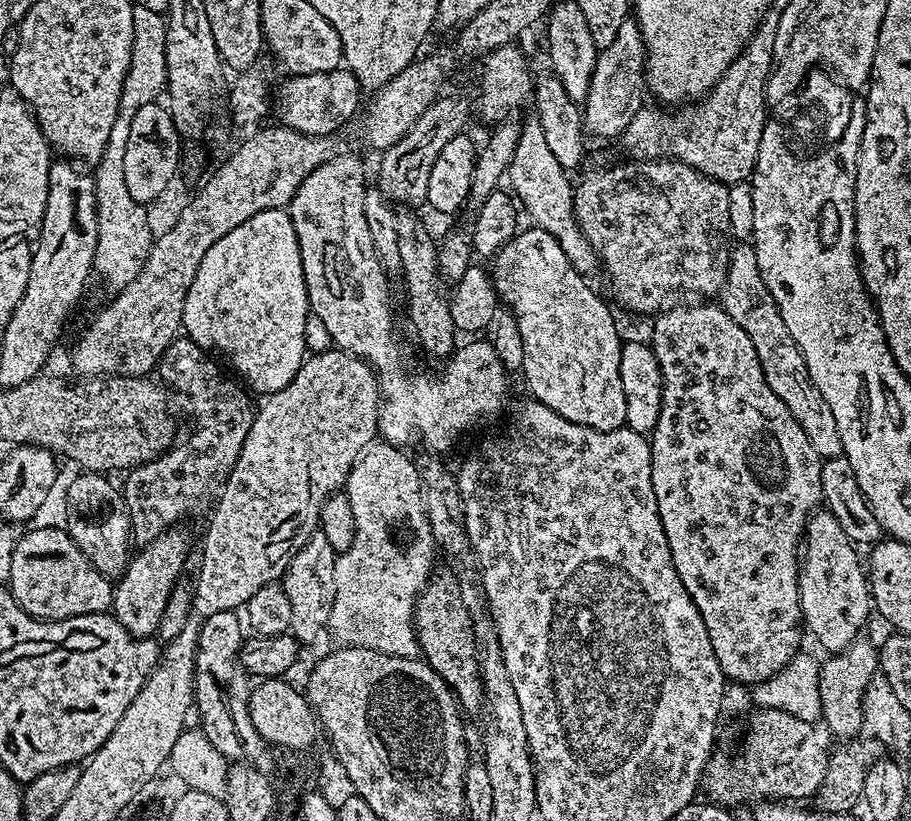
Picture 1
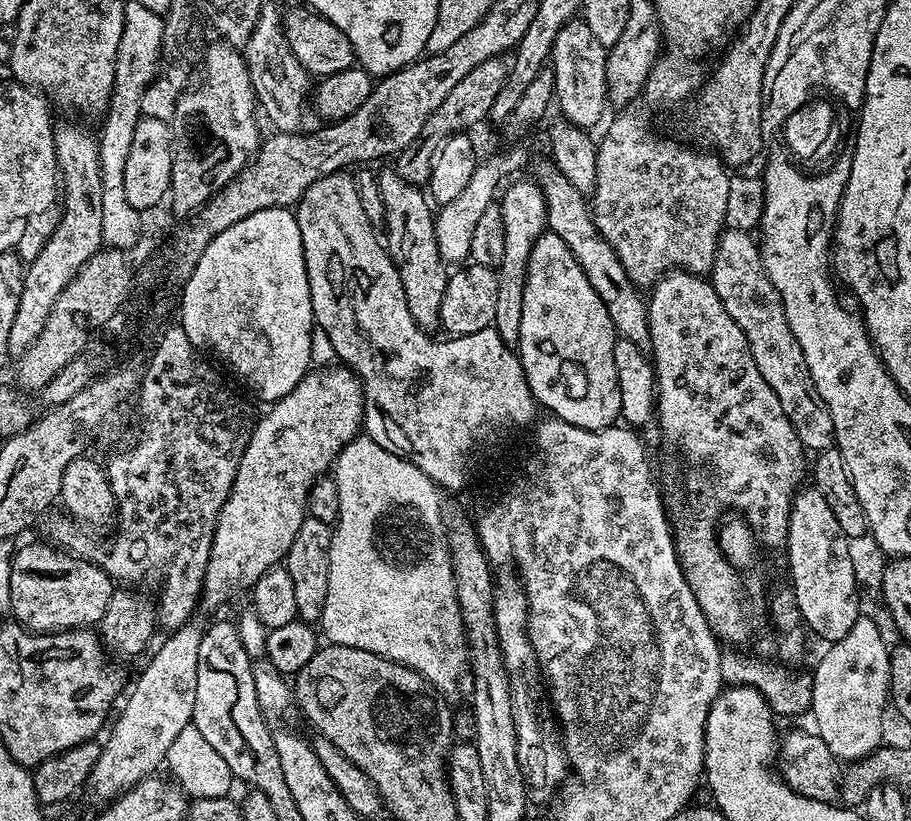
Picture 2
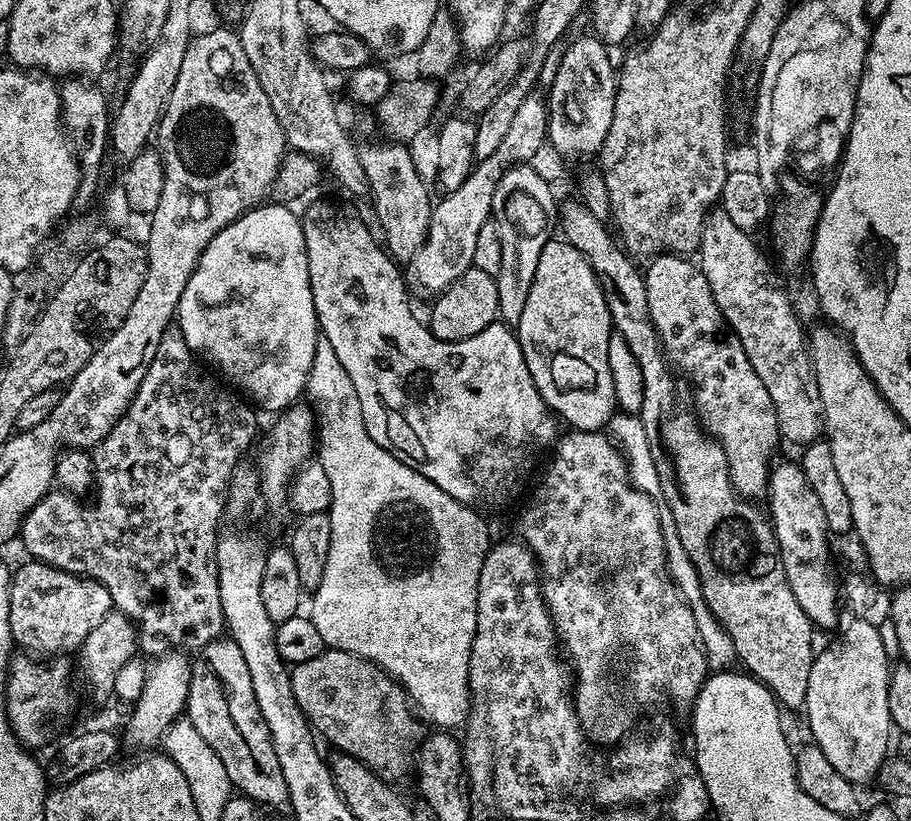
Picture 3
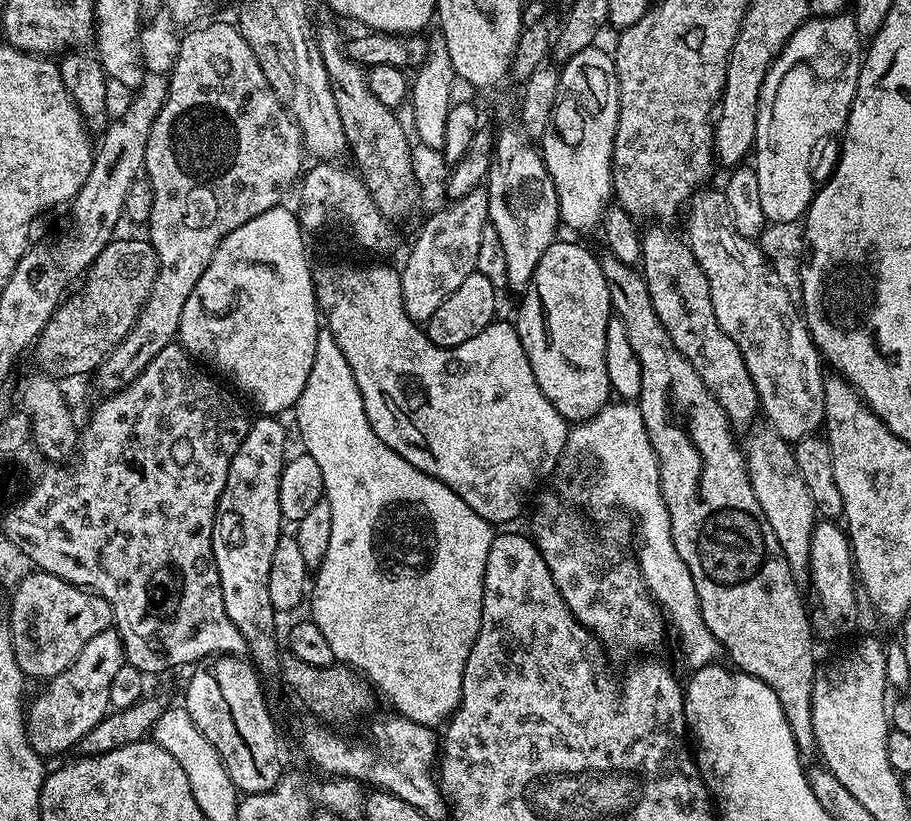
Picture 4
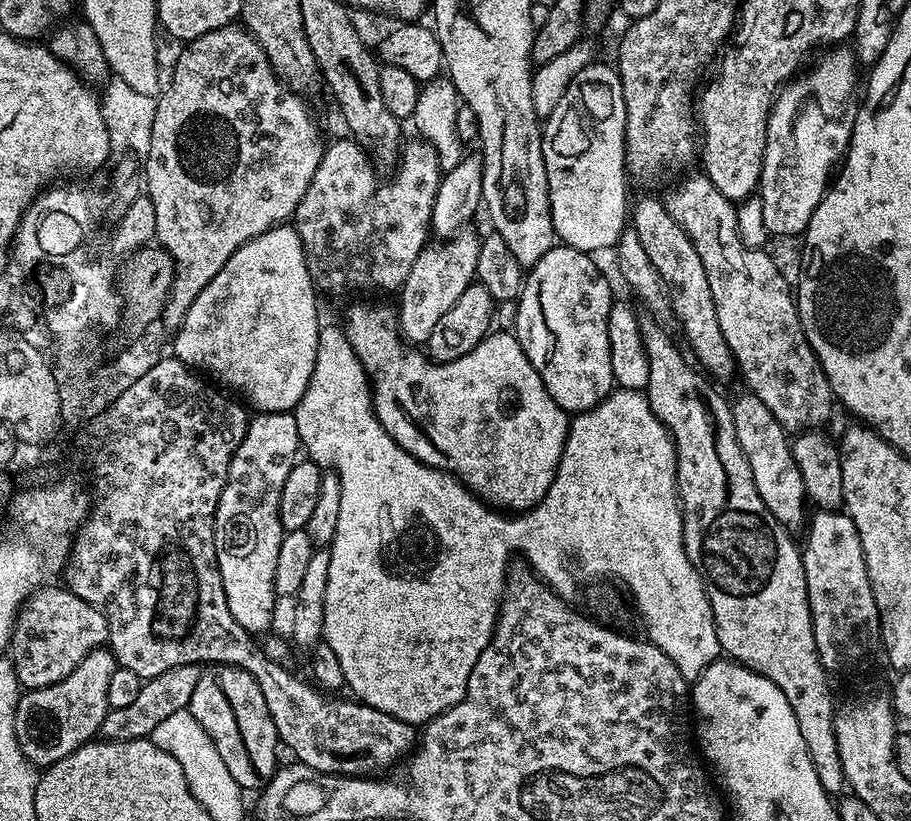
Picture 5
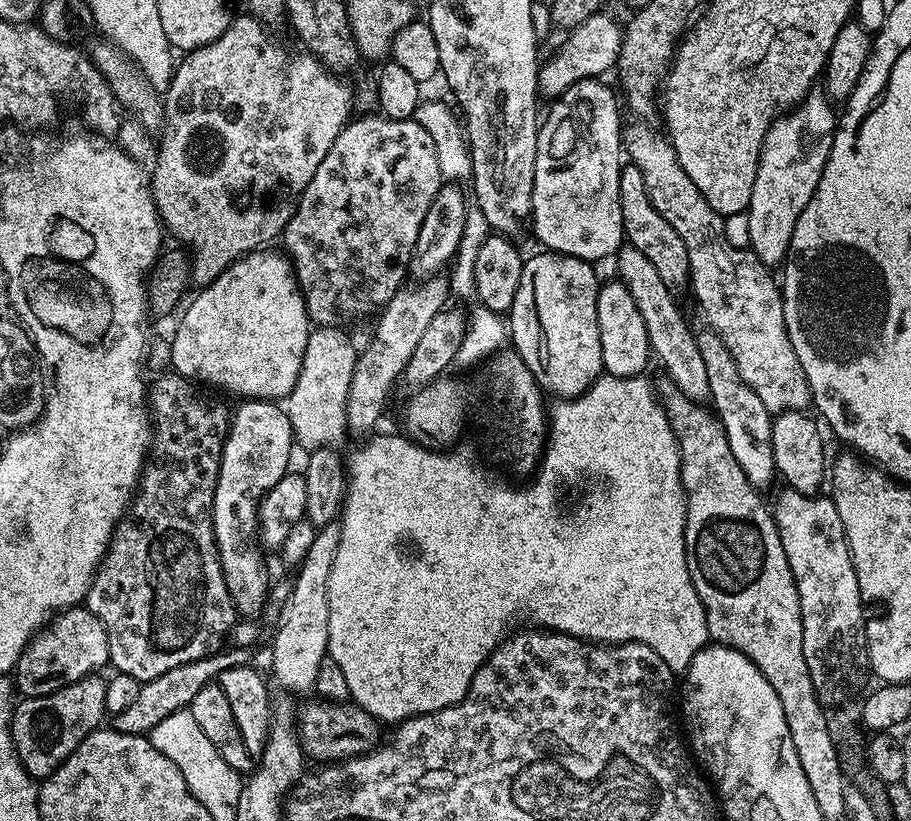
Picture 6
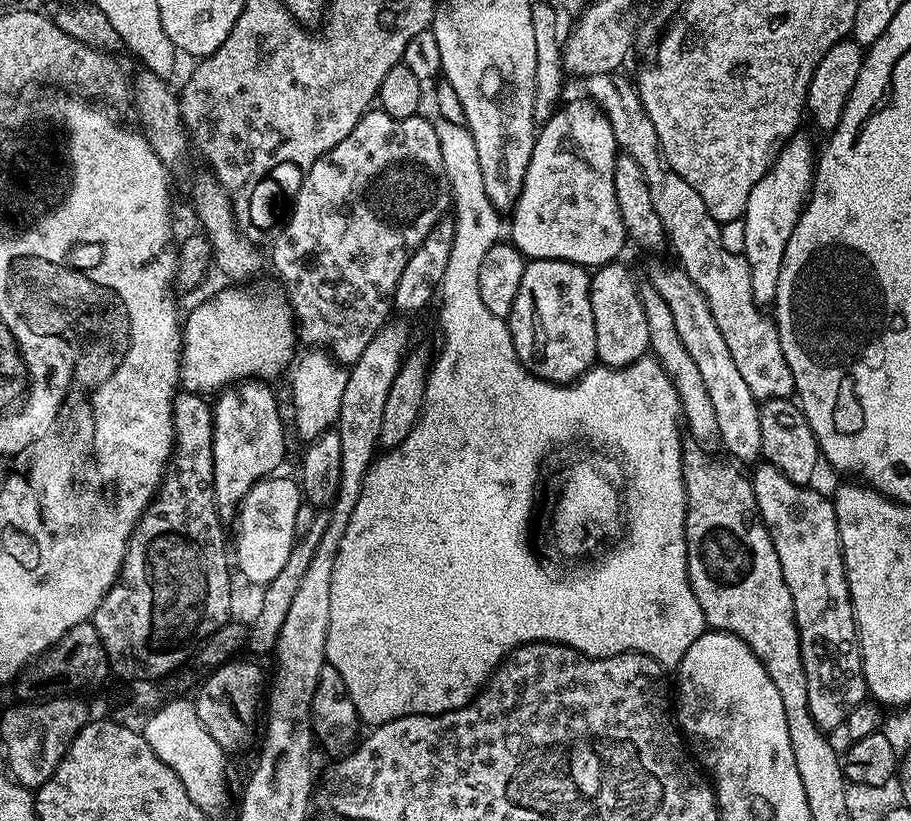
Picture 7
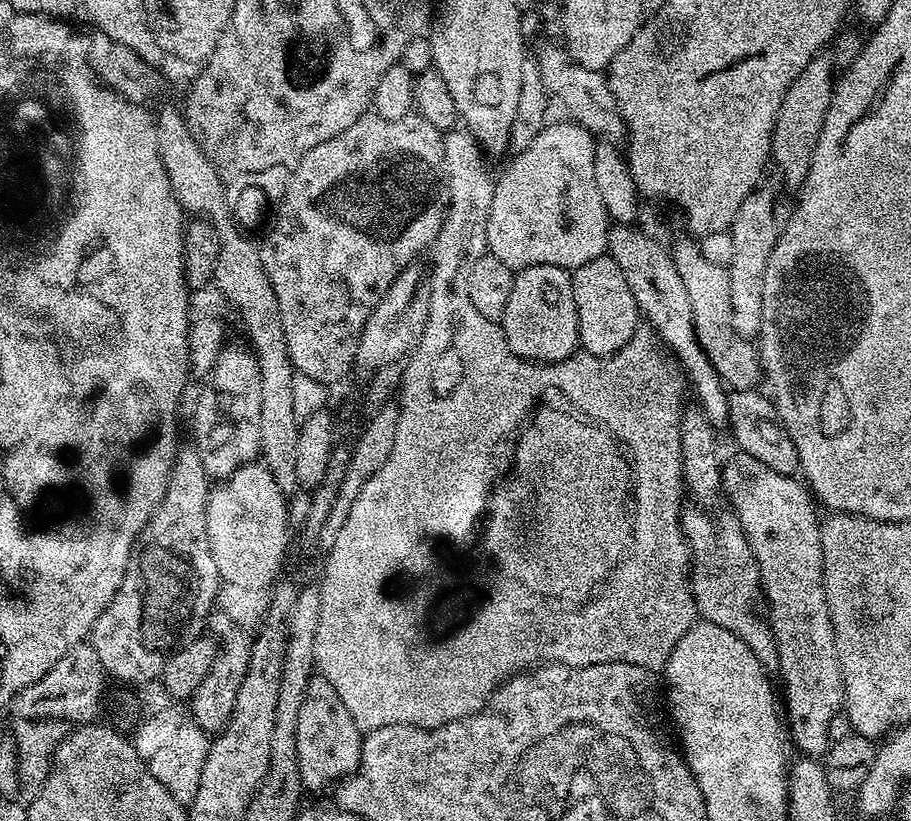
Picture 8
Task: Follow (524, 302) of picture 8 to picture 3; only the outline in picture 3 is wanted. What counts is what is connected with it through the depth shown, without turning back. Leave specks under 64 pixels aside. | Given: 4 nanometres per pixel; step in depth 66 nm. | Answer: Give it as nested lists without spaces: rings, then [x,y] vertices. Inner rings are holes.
[[[553,238],[542,250],[542,258],[538,258],[538,274],[534,274],[534,286],[530,286],[530,298],[526,298],[526,310],[522,310],[522,318],[518,325],[518,335],[522,354],[526,358],[526,366],[530,366],[530,378],[534,378],[534,386],[542,394],[542,398],[548,403],[548,407],[561,421],[568,423],[569,429],[577,432],[599,432],[611,421],[617,411],[616,399],[614,398],[614,378],[610,378],[610,338],[614,334],[612,315],[606,306],[606,298],[602,294],[602,286],[586,258],[574,246],[570,246],[563,238]]]

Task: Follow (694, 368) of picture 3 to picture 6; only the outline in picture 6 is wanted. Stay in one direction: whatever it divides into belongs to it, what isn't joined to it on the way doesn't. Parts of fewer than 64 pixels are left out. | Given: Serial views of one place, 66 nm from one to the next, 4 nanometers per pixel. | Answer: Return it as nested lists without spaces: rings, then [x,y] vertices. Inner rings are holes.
[[[628,162],[621,167],[618,194],[627,243],[633,244],[638,250],[642,250],[642,254],[646,254],[646,258],[650,258],[654,270],[658,270],[662,282],[666,282],[669,288],[679,290],[683,284],[685,287],[690,280],[690,258],[686,242],[682,242],[682,238],[678,238],[678,230],[674,230],[674,226],[670,226],[670,222],[666,222],[666,218],[662,218],[662,214],[654,210],[654,202],[650,202],[646,181],[638,166]]]

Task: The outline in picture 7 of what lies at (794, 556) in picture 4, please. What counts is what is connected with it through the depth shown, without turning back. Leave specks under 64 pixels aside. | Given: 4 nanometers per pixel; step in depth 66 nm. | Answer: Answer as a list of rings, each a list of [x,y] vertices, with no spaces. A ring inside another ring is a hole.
[[[675,263],[672,264],[650,265],[647,279],[658,290],[658,294],[666,298],[666,306],[670,306],[670,315],[674,317],[674,327],[678,329],[678,338],[682,338],[682,346],[686,346],[690,358],[698,362],[698,371],[702,373],[702,382],[706,382],[706,391],[710,394],[710,402],[718,418],[719,443],[728,447],[729,457],[759,461],[762,456],[760,404],[734,363],[730,346],[726,346],[726,338],[722,338],[722,330],[718,330],[718,322],[714,322],[714,314],[702,290],[698,290],[690,274],[686,274]]]

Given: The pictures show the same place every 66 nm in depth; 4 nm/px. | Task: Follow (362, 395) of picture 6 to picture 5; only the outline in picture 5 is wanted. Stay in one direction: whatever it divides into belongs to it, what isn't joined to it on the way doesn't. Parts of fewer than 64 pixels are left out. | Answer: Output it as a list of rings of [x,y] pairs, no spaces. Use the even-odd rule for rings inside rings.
[[[463,226],[452,236],[420,249],[416,261],[410,266],[410,272],[398,289],[400,309],[397,307],[394,312],[400,335],[407,343],[424,346],[438,318],[461,297],[468,284],[476,280],[480,238],[481,233],[475,232],[472,226]]]

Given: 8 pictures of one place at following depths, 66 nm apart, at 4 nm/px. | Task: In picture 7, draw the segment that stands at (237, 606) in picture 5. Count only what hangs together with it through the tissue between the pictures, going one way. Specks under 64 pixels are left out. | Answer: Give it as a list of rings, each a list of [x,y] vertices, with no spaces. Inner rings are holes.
[[[237,382],[225,387],[212,408],[212,453],[217,509],[235,509],[252,485],[277,471],[284,460],[284,426],[276,410],[276,396],[264,382]]]

